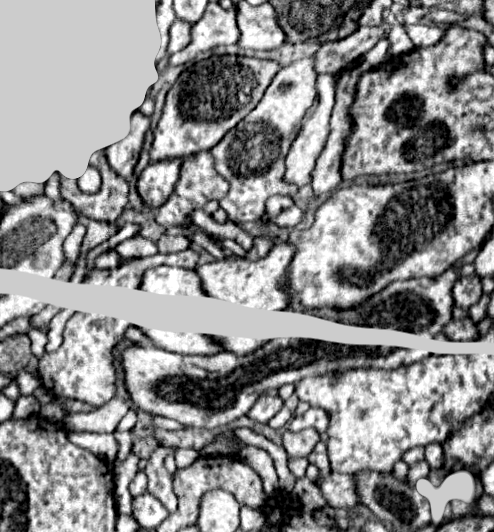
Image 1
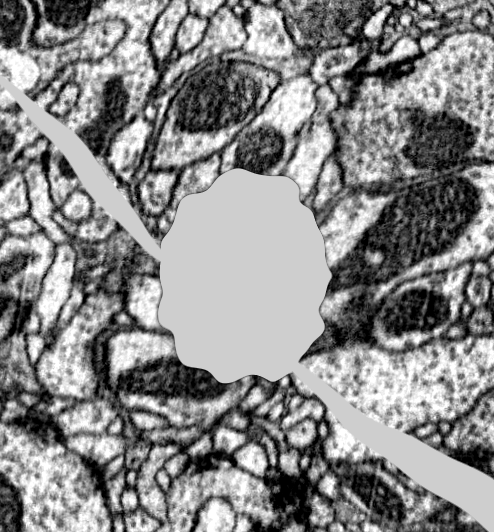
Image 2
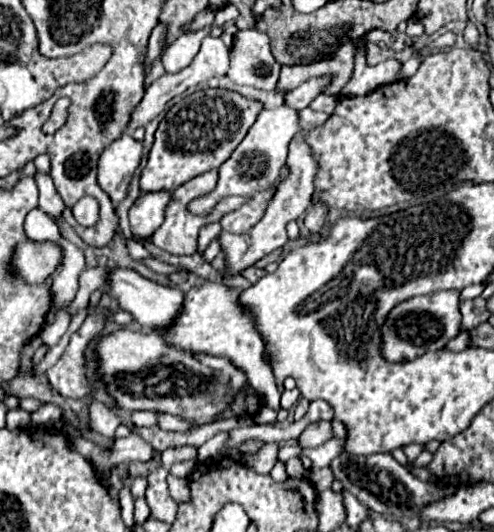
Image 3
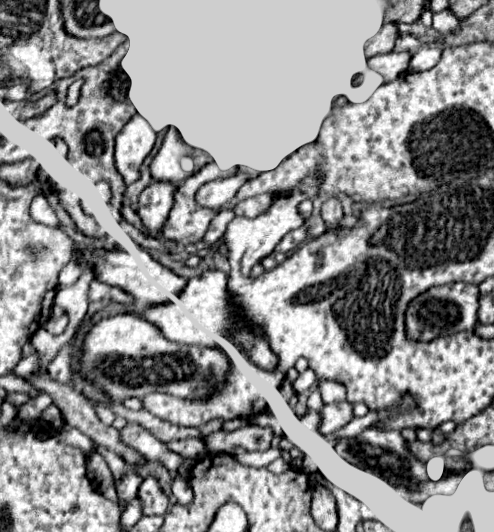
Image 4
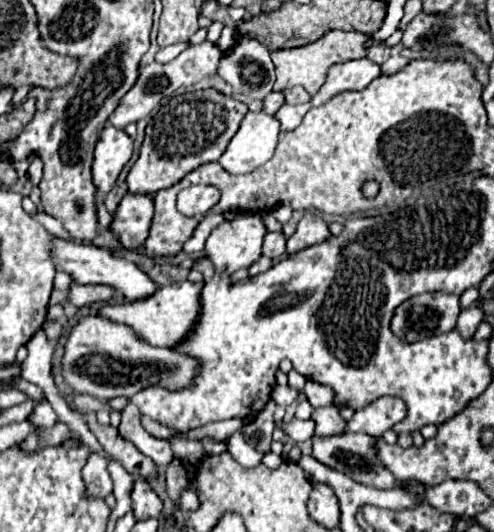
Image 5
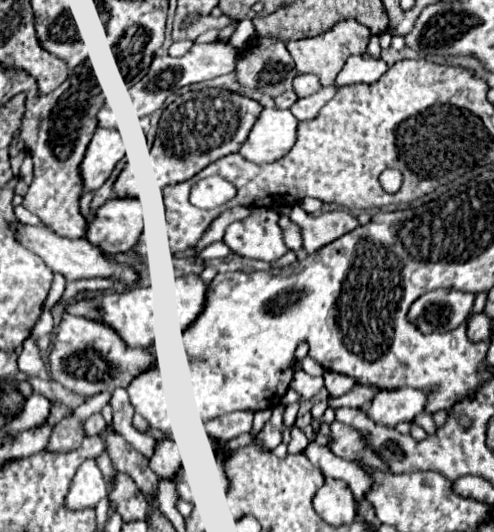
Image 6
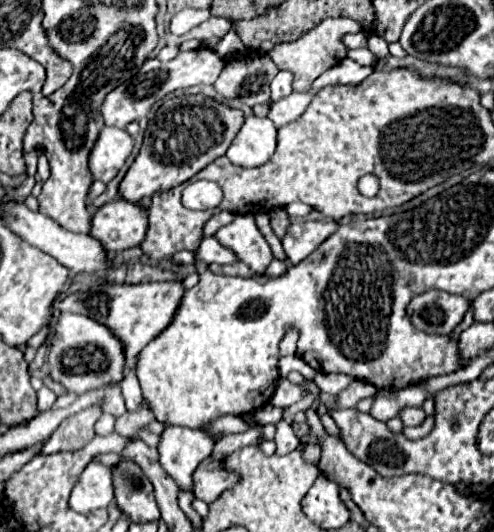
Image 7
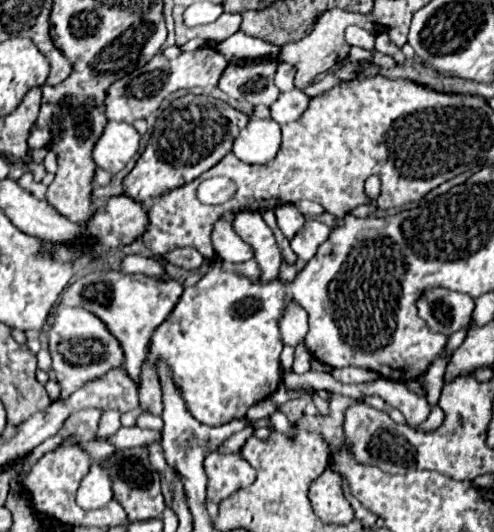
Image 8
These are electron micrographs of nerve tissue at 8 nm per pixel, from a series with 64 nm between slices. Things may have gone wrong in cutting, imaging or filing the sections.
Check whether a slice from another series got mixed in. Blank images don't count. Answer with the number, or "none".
none

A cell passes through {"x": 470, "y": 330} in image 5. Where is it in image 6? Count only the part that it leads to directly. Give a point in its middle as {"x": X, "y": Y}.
{"x": 479, "y": 329}

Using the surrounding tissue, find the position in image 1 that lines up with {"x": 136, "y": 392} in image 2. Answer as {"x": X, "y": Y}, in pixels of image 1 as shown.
{"x": 142, "y": 395}

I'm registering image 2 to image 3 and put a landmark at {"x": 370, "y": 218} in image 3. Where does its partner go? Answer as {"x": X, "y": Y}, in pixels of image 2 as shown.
{"x": 380, "y": 197}

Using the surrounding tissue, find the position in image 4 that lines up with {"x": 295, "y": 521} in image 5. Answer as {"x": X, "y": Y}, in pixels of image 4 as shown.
{"x": 295, "y": 526}

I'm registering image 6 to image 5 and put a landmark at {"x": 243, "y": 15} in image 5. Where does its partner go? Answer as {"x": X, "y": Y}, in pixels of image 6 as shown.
{"x": 263, "y": 7}

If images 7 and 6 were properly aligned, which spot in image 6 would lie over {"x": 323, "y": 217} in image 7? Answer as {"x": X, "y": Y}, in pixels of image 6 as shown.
{"x": 342, "y": 212}

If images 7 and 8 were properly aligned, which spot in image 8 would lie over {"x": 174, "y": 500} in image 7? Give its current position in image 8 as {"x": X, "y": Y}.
{"x": 180, "y": 495}

